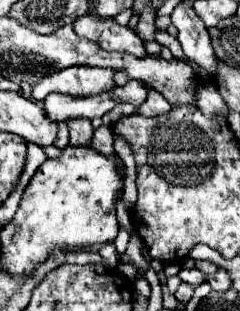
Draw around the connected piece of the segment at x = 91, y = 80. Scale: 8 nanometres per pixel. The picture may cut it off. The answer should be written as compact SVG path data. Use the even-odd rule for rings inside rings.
M70 66L60 72L52 72L44 76L40 82L32 84L32 96L36 100L44 100L44 96L52 92L70 94L70 96L90 96L92 92L102 92L104 88L112 88L112 68L84 68Z

